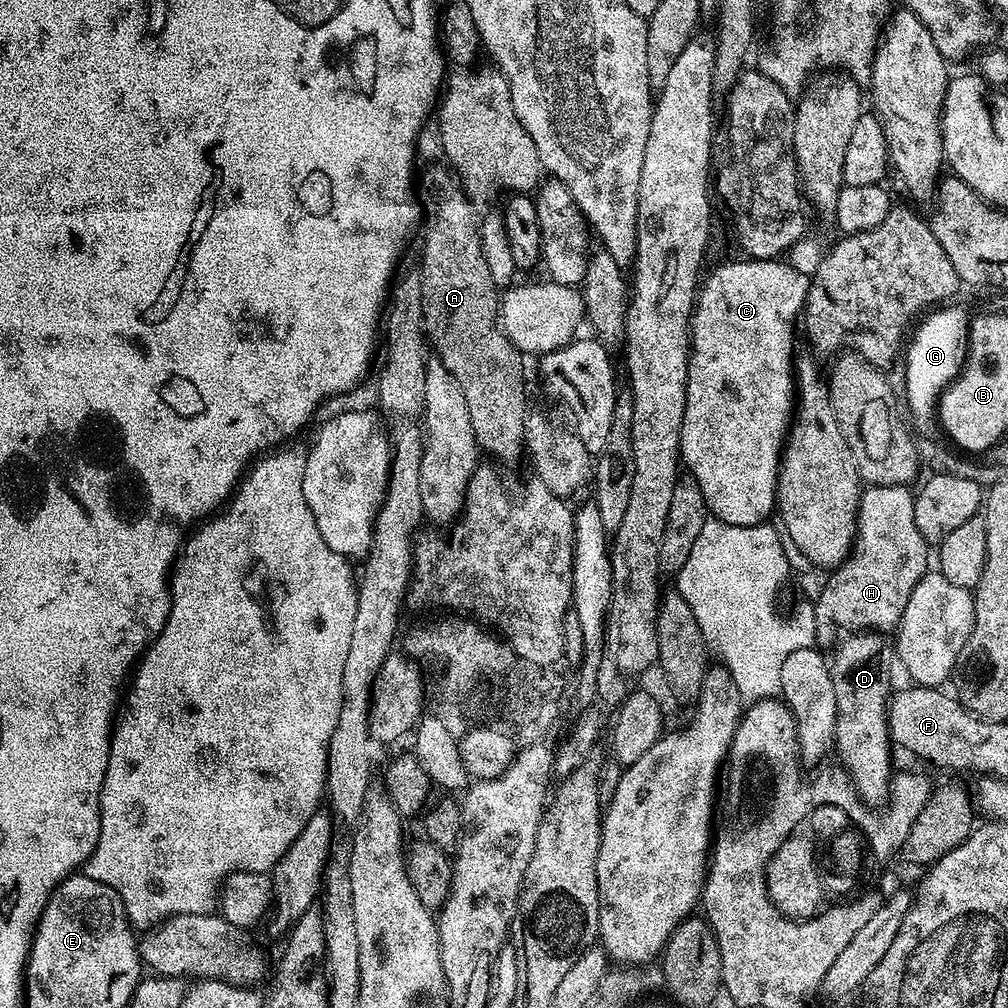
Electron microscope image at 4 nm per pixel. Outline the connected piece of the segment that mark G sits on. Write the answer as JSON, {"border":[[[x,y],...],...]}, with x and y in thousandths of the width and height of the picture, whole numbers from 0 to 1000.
{"border":[[[940,302],[924,309],[910,327],[899,355],[899,399],[903,409],[904,424],[917,438],[932,439],[936,428],[932,420],[932,395],[945,377],[950,374],[959,354],[960,331],[964,309],[961,303]]]}

